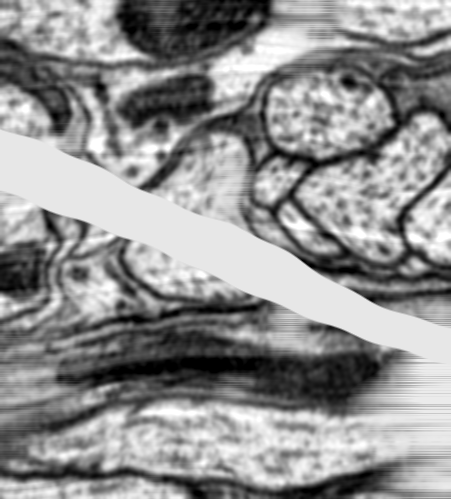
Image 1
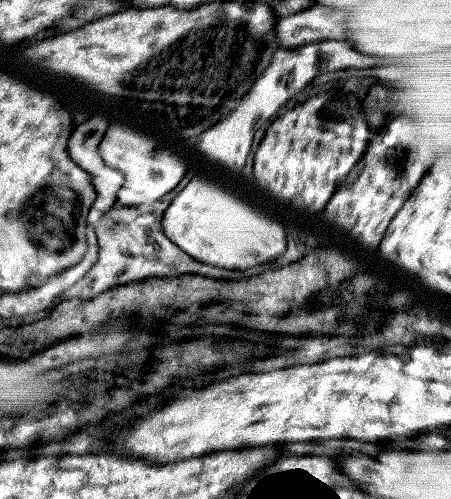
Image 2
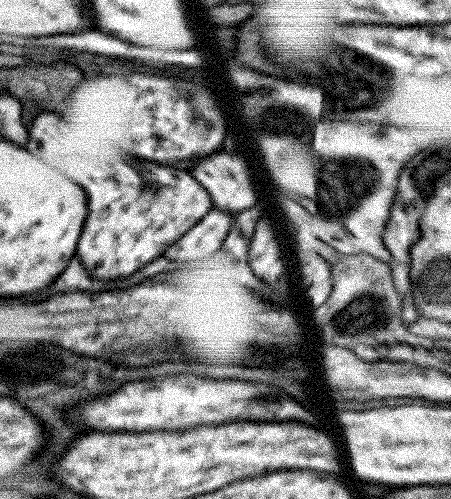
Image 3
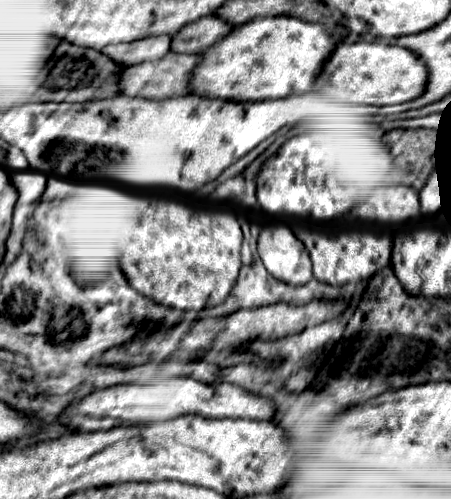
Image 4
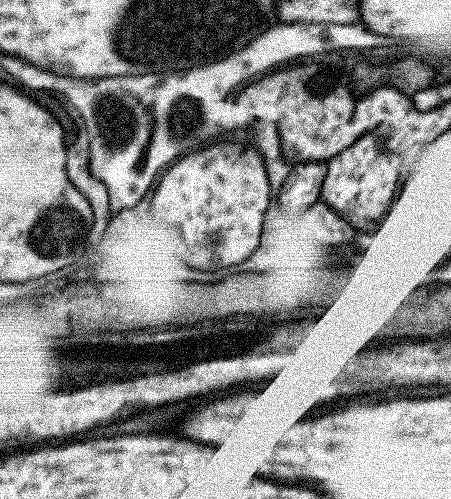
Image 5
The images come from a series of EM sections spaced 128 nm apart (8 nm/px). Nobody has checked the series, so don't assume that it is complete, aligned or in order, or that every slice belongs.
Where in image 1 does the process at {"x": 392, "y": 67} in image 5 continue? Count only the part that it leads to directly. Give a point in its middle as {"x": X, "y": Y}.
{"x": 445, "y": 93}

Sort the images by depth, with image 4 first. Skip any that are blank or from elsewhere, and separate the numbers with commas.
4, 3, 1, 2, 5

